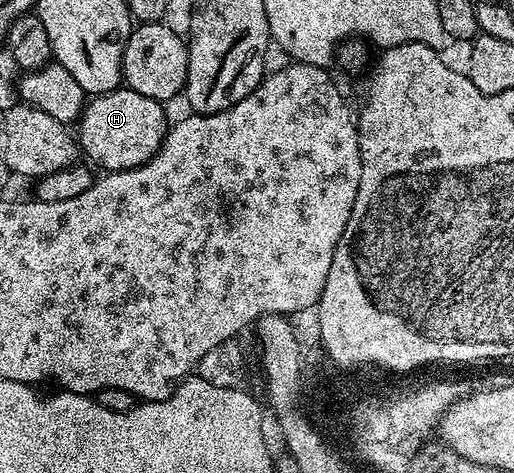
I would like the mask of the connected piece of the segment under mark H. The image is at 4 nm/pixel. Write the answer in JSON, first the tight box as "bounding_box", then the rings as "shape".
{"bounding_box":[78,88,170,172],"shape":[[[127,88],[95,95],[85,105],[78,123],[78,145],[83,157],[88,157],[87,161],[93,167],[101,166],[104,172],[129,170],[146,164],[160,151],[164,135],[170,129],[170,121],[164,115],[164,110],[165,107],[158,100]]]}

